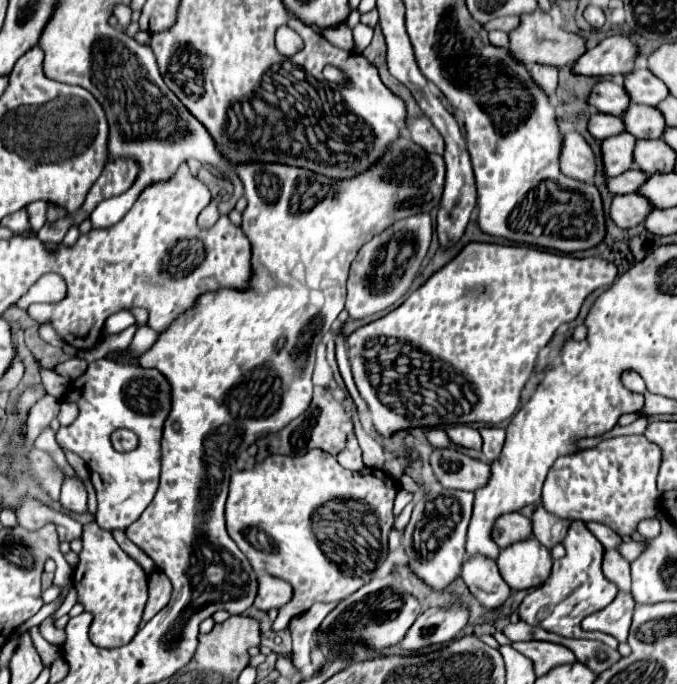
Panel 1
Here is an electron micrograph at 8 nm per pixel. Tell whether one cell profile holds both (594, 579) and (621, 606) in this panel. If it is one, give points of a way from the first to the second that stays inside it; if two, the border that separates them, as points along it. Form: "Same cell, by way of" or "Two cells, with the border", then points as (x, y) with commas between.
Two cells, with the border (619, 591), (611, 604), (608, 604), (602, 611), (590, 614), (581, 623), (585, 631), (604, 632), (604, 634), (614, 636), (619, 643)

